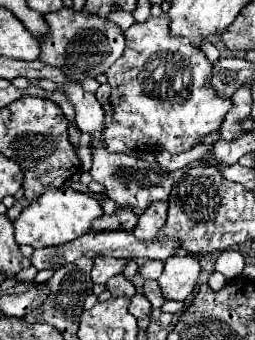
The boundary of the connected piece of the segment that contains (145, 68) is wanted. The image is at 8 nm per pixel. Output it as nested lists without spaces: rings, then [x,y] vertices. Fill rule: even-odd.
[[[149,16],[147,22],[135,22],[125,30],[127,48],[109,70],[113,120],[103,132],[103,140],[111,152],[125,150],[167,150],[179,154],[191,150],[203,136],[217,130],[231,108],[231,100],[223,100],[209,86],[211,62],[207,56],[189,46],[185,38],[169,34],[169,16]],[[189,72],[189,80],[185,74]]]

